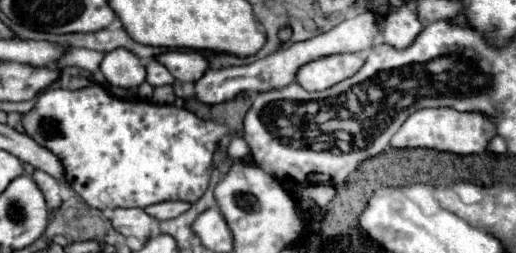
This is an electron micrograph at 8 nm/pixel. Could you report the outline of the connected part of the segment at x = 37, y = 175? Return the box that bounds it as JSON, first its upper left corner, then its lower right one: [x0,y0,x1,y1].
[34,170,62,210]

